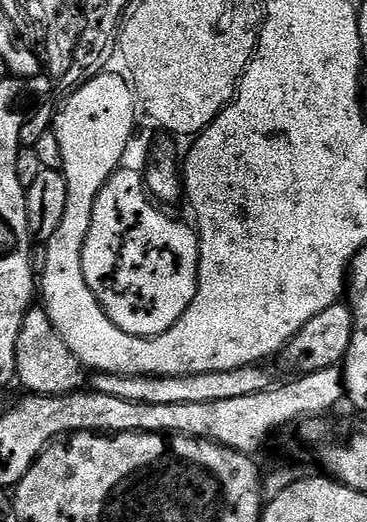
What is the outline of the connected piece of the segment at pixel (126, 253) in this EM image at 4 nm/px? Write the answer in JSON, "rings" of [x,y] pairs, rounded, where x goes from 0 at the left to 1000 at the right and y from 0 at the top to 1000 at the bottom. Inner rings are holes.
{"rings":[[[308,324],[294,330],[292,343],[264,351],[262,377],[253,377],[243,397],[248,408],[237,416],[237,431],[226,443],[226,460],[215,464],[215,519],[226,534],[226,550],[237,550],[237,565],[248,565],[259,588],[270,588],[281,613],[330,630],[330,638],[346,642],[357,651],[379,655],[420,655],[444,640],[463,640],[463,630],[488,609],[526,584],[542,552],[542,437],[531,433],[531,410],[526,393],[507,385],[452,385],[414,364],[409,345],[395,339],[398,330],[343,328],[343,324]]]}

